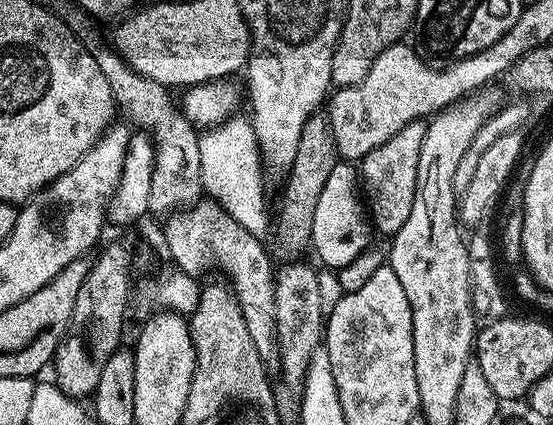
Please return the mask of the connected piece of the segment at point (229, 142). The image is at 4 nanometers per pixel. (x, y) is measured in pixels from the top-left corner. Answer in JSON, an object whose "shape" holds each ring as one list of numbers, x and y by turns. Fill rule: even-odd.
{"shape":[[241,113,234,114,216,127,208,128,199,138,199,165,204,194,214,200,247,233,258,237,270,230,271,221,263,213,263,164,257,150,253,124]]}

